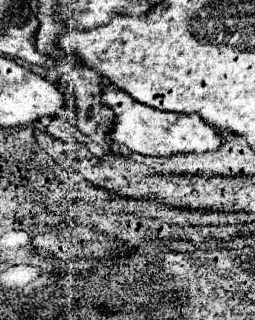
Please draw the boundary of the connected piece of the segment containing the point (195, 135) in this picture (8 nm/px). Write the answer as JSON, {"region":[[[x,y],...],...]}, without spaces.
{"region":[[[104,83],[104,85],[106,85],[106,89],[102,89],[102,105],[110,105],[110,109],[114,109],[114,129],[112,129],[110,137],[118,143],[124,143],[130,151],[140,153],[140,155],[170,157],[170,155],[178,155],[178,153],[206,153],[206,151],[216,151],[220,147],[220,137],[218,137],[216,129],[206,125],[202,121],[202,117],[198,117],[196,113],[184,115],[184,113],[168,113],[168,111],[154,109],[154,107],[146,107],[146,105],[134,101],[124,91],[114,89],[112,83]]]}

